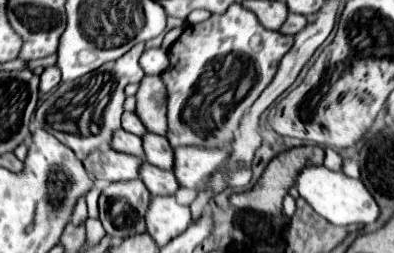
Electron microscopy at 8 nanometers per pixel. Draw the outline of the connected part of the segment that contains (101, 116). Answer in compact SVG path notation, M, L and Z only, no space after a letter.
M134 45L134 49L130 49L128 55L104 63L100 69L80 79L60 83L36 109L36 121L40 123L40 127L46 129L50 135L54 135L60 143L70 147L80 159L88 153L106 147L112 141L114 133L120 129L120 117L124 113L124 99L126 99L124 87L144 77L144 71L138 63L142 51L144 45Z

